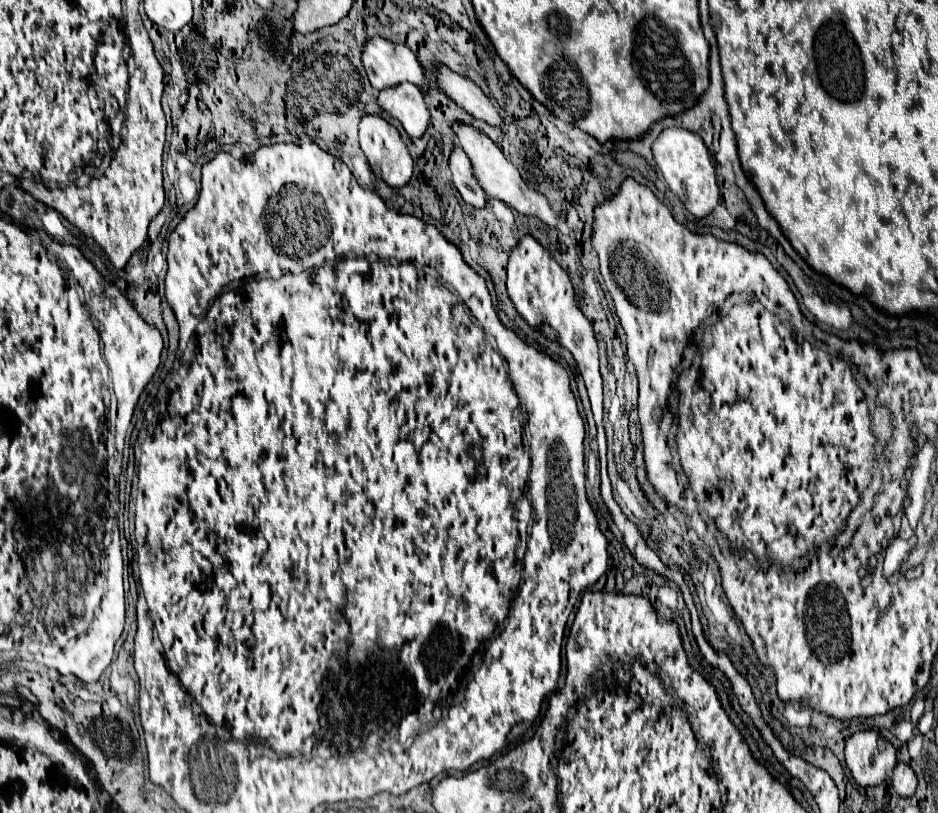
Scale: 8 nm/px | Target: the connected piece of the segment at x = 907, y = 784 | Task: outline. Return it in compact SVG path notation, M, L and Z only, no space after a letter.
M898 762L896 770L892 770L890 784L900 796L912 796L916 792L916 774L908 764Z

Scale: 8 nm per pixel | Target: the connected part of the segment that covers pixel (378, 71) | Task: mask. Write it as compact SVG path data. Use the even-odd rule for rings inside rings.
M372 38L362 50L362 62L368 80L376 90L384 90L400 82L410 82L424 96L428 94L430 86L424 76L422 64L406 44L394 44L384 38Z

